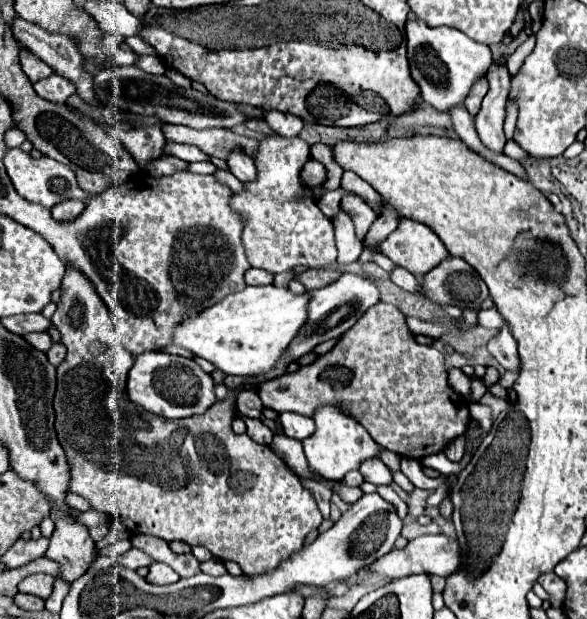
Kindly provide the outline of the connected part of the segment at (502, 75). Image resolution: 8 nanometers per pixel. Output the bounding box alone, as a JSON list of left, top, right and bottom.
[476,63,510,153]

